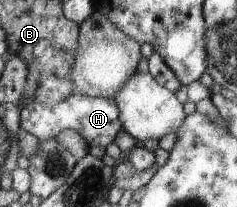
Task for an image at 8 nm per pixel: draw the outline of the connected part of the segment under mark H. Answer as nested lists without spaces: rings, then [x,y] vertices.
[[[74,92],[67,99],[59,101],[52,107],[40,104],[40,102],[24,101],[21,103],[20,109],[20,130],[34,134],[40,142],[54,139],[62,130],[76,130],[90,147],[102,146],[104,148],[114,142],[116,134],[123,129],[119,119],[118,105],[114,99],[104,97],[89,97]]]

